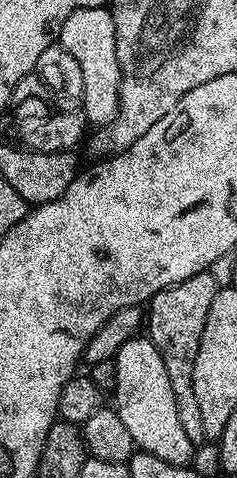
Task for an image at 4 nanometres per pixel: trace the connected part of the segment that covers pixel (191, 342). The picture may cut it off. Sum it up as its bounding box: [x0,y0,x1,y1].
[146,271,218,446]

